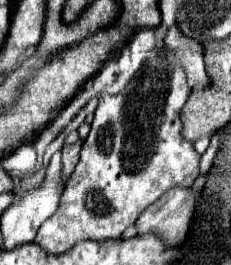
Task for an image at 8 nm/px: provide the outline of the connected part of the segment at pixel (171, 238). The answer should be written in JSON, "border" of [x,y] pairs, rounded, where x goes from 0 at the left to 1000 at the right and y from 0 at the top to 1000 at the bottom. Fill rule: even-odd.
{"border":[[[740,709],[593,830],[593,883],[680,875],[714,921],[766,928],[801,906],[870,725],[835,709]]]}

